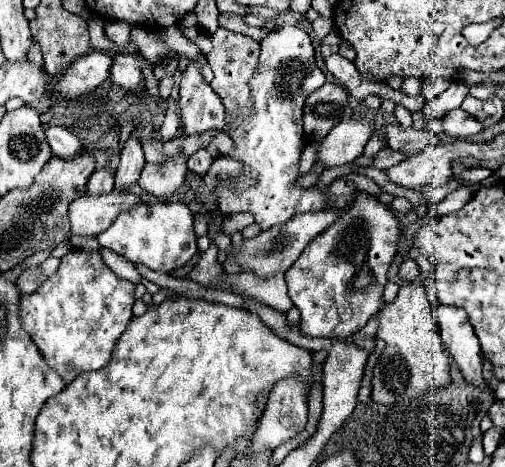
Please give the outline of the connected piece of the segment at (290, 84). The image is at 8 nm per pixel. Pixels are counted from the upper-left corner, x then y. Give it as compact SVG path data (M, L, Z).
M284 25L280 29L268 31L260 45L260 63L250 83L254 115L234 123L230 117L226 117L226 133L236 145L232 157L238 157L238 161L254 169L256 185L246 191L216 189L216 193L220 211L224 215L250 211L254 213L260 229L268 229L276 223L286 223L298 213L310 213L326 207L326 195L320 189L296 187L296 179L300 175L298 159L306 143L306 135L302 133L302 107L310 91L316 91L326 81L326 75L316 65L312 39L304 29Z

